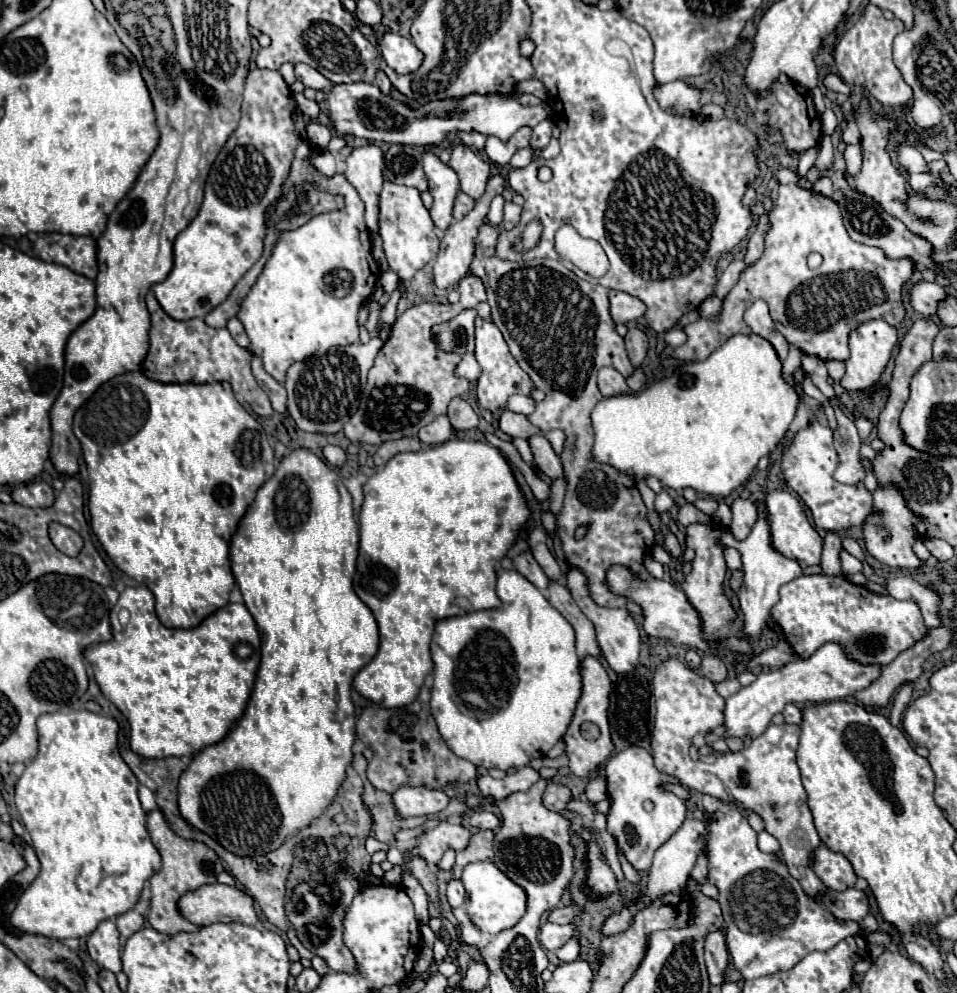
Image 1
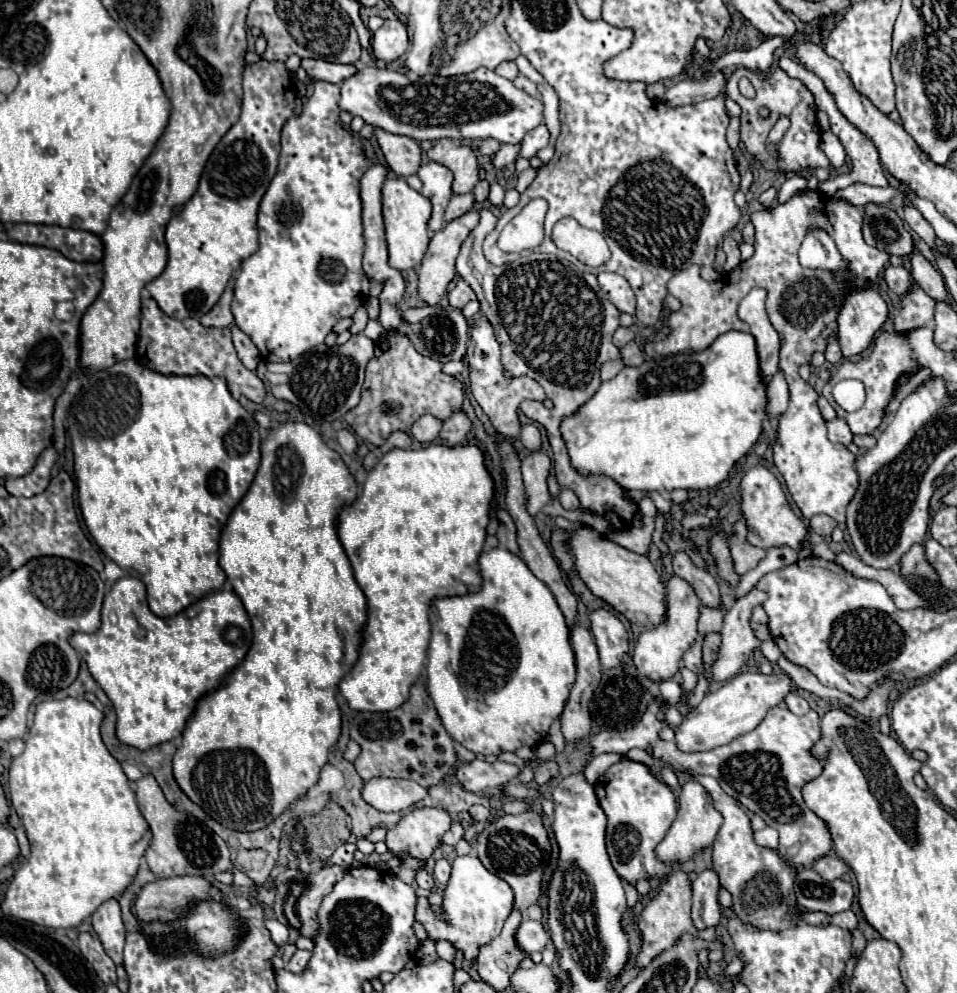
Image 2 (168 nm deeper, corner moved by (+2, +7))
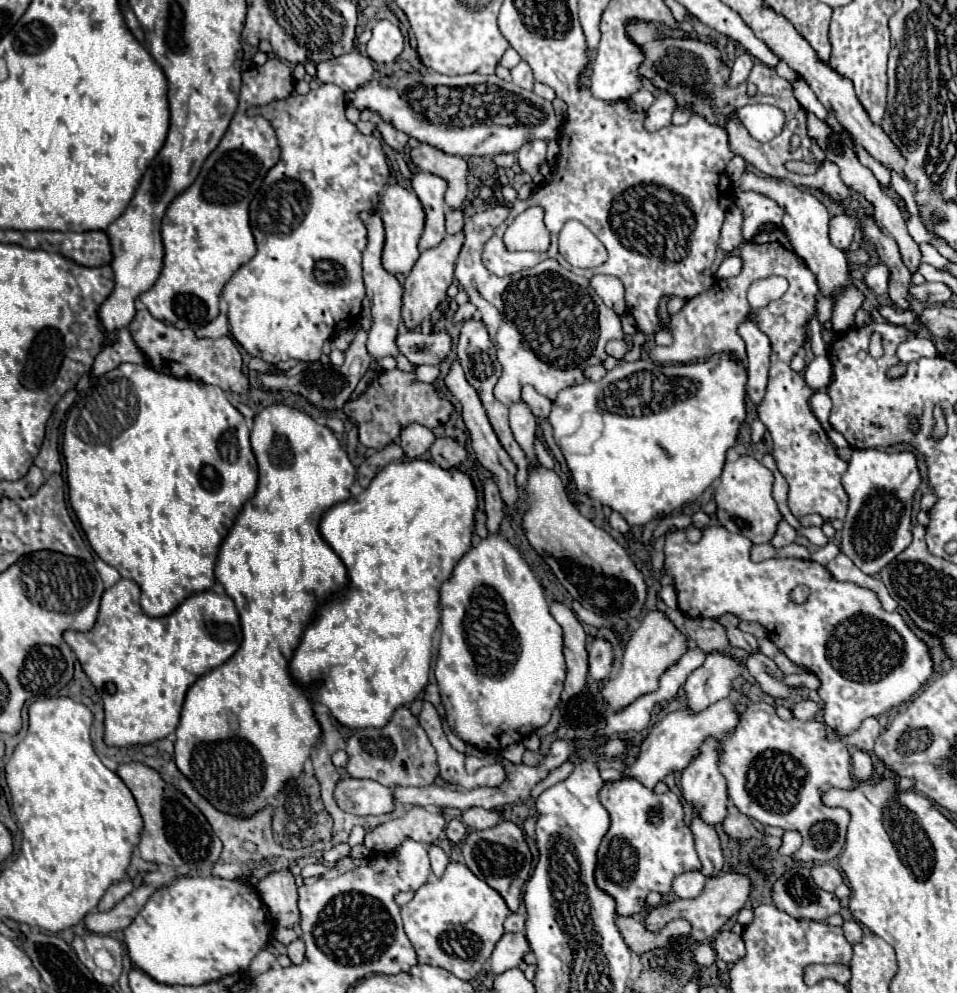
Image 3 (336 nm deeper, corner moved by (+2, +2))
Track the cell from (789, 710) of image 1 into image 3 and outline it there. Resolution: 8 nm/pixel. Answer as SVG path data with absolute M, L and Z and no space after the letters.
M811 698L801 700L801 702L795 704L795 708L793 708L793 714L795 714L799 720L811 720L817 712L819 712L819 704L817 704L815 700L811 700Z

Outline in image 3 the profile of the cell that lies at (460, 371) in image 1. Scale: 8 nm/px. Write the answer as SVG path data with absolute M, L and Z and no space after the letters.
M361 212L359 217L369 234L367 234L367 248L363 250L363 280L365 280L365 290L367 290L367 298L371 300L371 314L373 314L373 324L369 328L369 340L367 340L367 352L373 360L385 358L385 356L393 356L397 360L397 368L403 372L415 372L417 378L421 382L435 382L435 378L439 376L439 368L437 366L417 366L411 364L397 348L395 340L399 334L399 324L401 324L401 296L403 296L403 288L399 284L399 280L389 274L383 266L381 266L381 252L383 252L383 240L385 240L385 230L383 230L383 222L377 214L369 214L368 212Z

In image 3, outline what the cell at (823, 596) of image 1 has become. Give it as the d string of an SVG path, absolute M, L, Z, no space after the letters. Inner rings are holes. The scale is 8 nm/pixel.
M721 526L703 528L703 538L697 544L687 542L685 530L671 530L665 538L665 574L675 578L677 606L689 618L719 618L733 614L739 620L755 620L765 630L769 640L789 660L809 668L809 672L821 678L819 696L825 704L823 722L841 738L853 734L865 718L879 718L883 712L907 702L925 680L933 674L933 662L927 646L911 632L905 620L897 612L885 612L877 596L855 584L845 584L833 580L829 570L811 560L795 558L771 558L763 562L751 560L751 540L745 536L731 534ZM805 584L811 594L805 604L795 604L789 600L789 592Z

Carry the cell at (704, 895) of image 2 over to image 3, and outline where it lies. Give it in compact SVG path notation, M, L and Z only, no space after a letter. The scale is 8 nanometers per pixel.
M693 810L693 818L691 818L691 832L695 838L695 848L697 854L703 862L703 874L705 876L717 876L717 872L721 872L723 868L723 854L721 854L721 846L719 846L719 834L715 830L715 826L703 822L699 818L699 810Z

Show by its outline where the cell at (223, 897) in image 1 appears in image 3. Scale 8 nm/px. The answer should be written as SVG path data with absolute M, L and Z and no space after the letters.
M137 886L131 894L127 894L117 906L113 906L109 912L93 912L83 918L83 926L89 932L95 934L113 934L123 928L127 928L133 920L133 916L141 910L141 904L149 898L149 892L153 892L153 886Z

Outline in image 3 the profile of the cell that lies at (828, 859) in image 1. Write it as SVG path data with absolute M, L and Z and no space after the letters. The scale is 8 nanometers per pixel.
M815 864L811 868L811 876L813 876L815 884L825 892L833 892L843 882L839 870L833 868L831 864Z

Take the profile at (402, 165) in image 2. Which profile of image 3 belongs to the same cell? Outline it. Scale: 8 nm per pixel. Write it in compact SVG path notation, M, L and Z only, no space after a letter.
M379 120L379 122L377 122L377 130L381 132L383 140L385 140L393 150L399 150L399 152L401 152L401 150L407 146L409 136L407 136L407 134L403 134L403 132L399 132L397 128L393 128L389 122Z

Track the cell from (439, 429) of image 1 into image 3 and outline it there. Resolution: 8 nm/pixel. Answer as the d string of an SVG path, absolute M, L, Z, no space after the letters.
M409 424L399 434L399 446L403 448L403 452L409 458L423 456L429 450L429 446L433 444L433 440L435 440L433 432L421 424Z

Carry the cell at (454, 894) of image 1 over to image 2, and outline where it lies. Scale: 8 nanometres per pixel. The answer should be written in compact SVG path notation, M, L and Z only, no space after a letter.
M445 859L435 861L435 877L437 877L437 881L447 885L449 883L449 875L451 875L451 865Z

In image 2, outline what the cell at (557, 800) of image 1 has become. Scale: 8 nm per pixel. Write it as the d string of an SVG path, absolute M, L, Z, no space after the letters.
M545 761L545 763L541 763L539 767L537 767L537 771L535 771L535 783L541 787L541 785L545 785L545 783L549 783L553 777L557 777L559 775L559 765L555 763L555 761Z

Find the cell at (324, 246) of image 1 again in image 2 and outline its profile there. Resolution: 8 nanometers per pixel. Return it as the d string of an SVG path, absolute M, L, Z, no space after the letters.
M317 81L313 95L307 99L307 103L303 105L303 113L301 115L293 115L281 133L281 157L279 157L279 169L277 175L273 177L267 193L261 199L259 205L259 249L257 253L253 253L249 259L243 261L241 265L241 273L235 279L235 299L237 303L231 303L231 311L235 315L235 323L237 327L251 337L251 341L257 345L261 359L263 361L283 361L289 363L293 361L297 355L321 345L325 341L325 337L333 331L335 323L339 319L351 317L357 307L361 307L369 295L369 279L361 267L361 259L363 259L363 225L361 225L361 199L359 199L359 179L361 175L367 171L367 161L363 157L363 149L357 137L353 137L341 123L339 123L339 85L335 83L325 83L325 81Z

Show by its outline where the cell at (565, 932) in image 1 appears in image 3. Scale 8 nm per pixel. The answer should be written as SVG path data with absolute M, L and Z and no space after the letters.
M523 932L503 934L499 944L495 946L495 950L491 954L491 960L489 960L491 972L493 974L503 974L505 970L517 968L519 962L523 960L525 952L529 952L529 944L527 944Z

